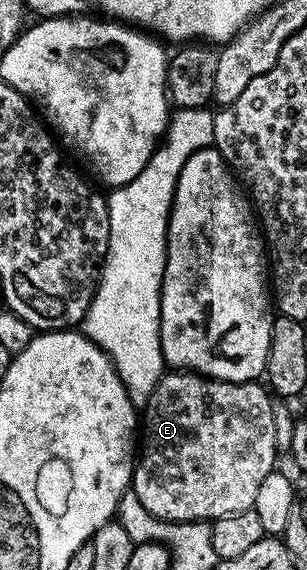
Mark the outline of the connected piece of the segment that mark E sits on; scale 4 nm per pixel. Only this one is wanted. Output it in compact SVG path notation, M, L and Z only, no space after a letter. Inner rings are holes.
M171 370L160 378L153 394L149 398L147 407L141 412L141 436L143 432L143 445L138 445L137 459L133 464L133 475L130 487L137 494L141 506L149 510L159 520L201 520L210 522L217 518L225 518L229 514L241 514L254 509L257 502L257 490L261 490L261 482L270 472L276 471L277 453L275 451L275 431L273 430L273 414L276 405L270 391L259 382L225 382L224 380L209 380L206 376L201 376L186 370Z

